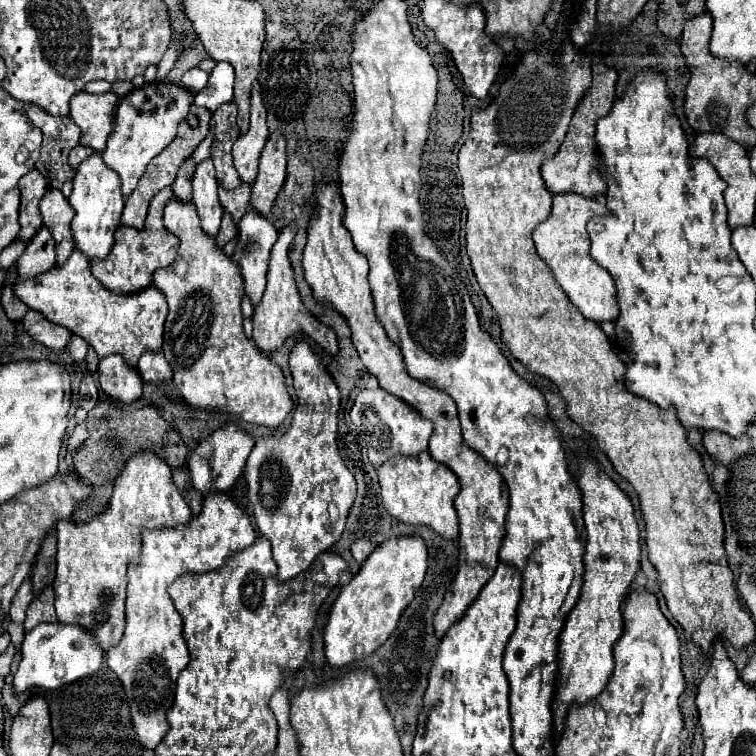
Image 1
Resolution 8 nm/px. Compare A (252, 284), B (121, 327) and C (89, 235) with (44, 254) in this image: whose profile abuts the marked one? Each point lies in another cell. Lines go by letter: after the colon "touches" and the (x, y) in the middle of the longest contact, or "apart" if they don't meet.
A: apart
B: touches (37, 275)
C: apart

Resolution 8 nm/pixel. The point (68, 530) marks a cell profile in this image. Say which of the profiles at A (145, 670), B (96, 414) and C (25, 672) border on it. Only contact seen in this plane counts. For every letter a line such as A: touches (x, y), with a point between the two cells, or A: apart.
A: touches (136, 563)
B: touches (117, 478)
C: touches (85, 631)

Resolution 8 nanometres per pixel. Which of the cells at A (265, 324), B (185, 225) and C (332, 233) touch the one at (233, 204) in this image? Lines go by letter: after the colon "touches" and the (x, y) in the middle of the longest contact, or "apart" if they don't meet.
A: apart
B: apart
C: apart

